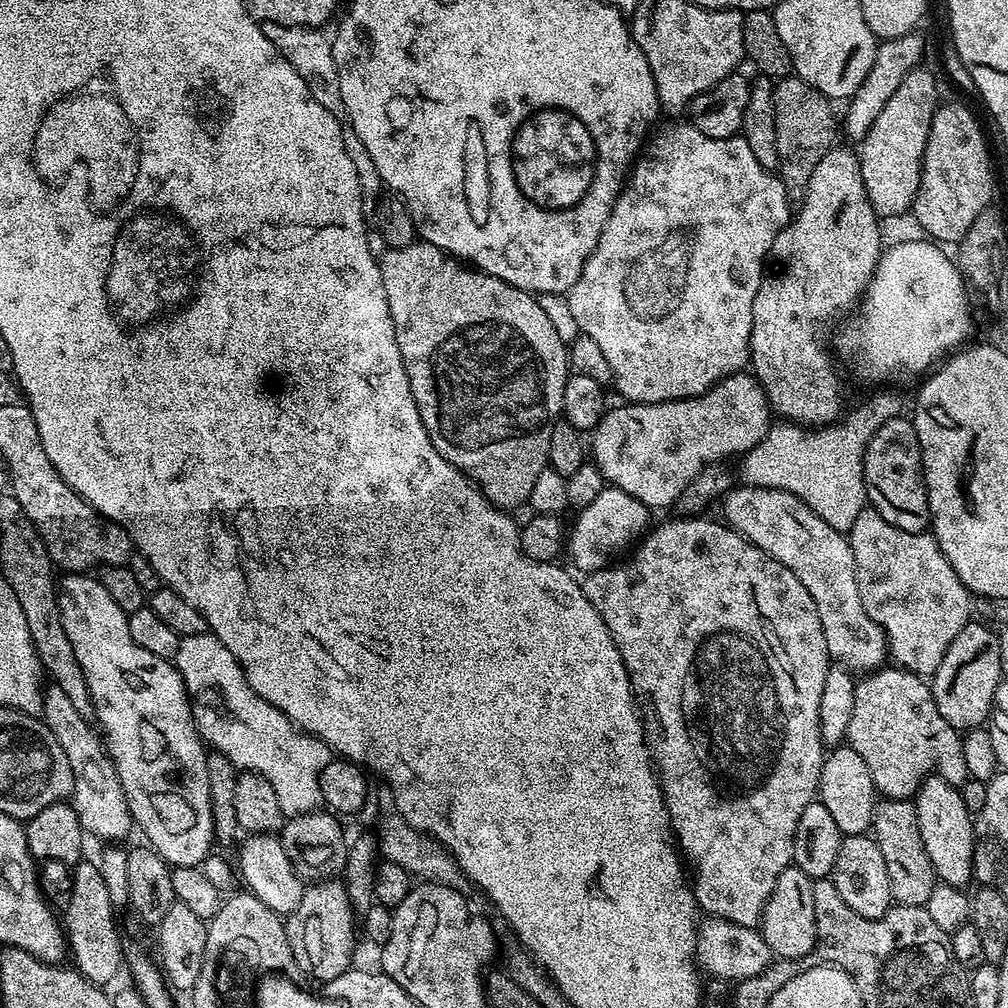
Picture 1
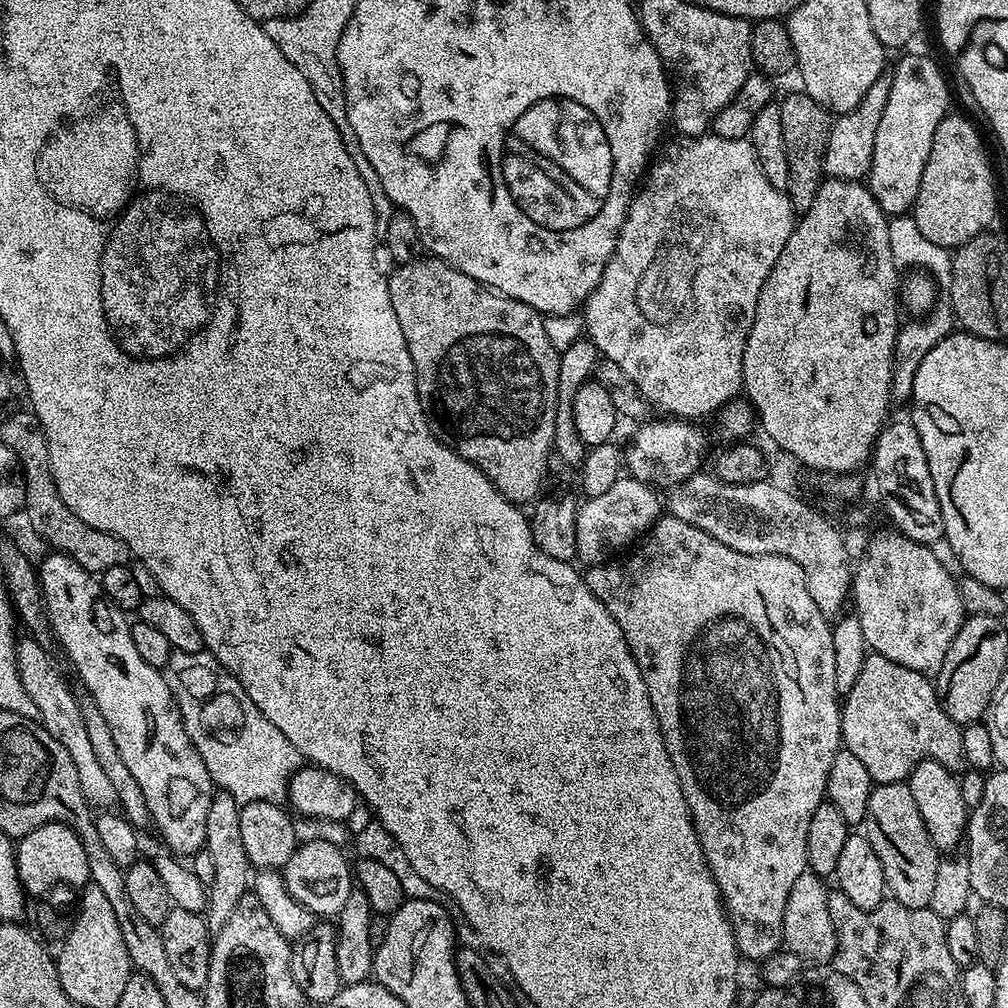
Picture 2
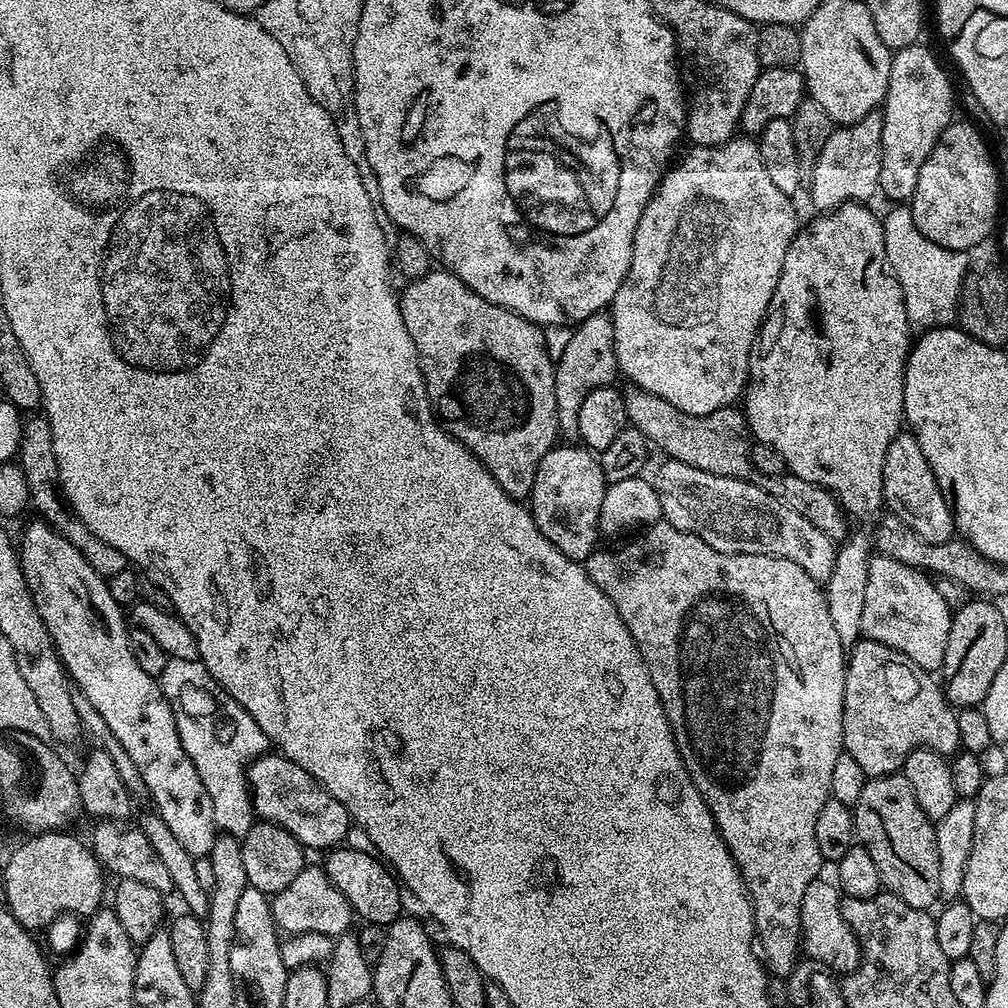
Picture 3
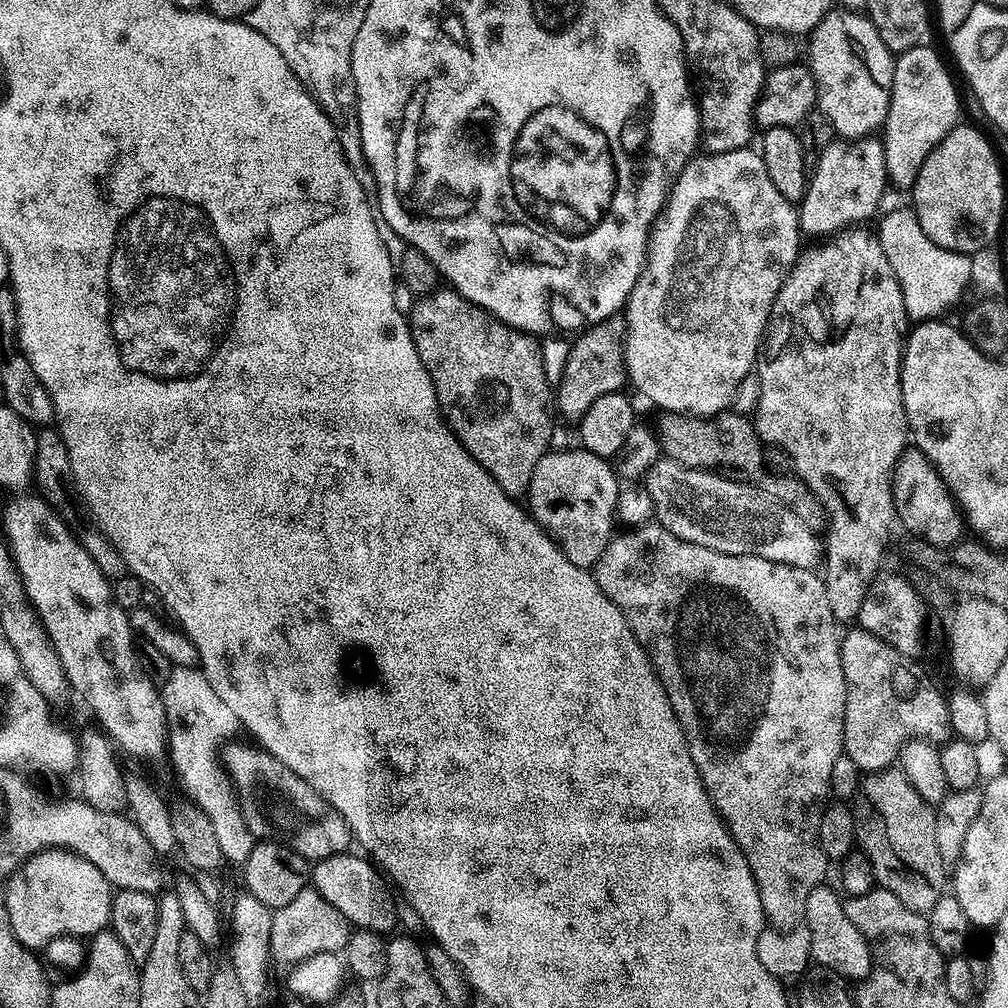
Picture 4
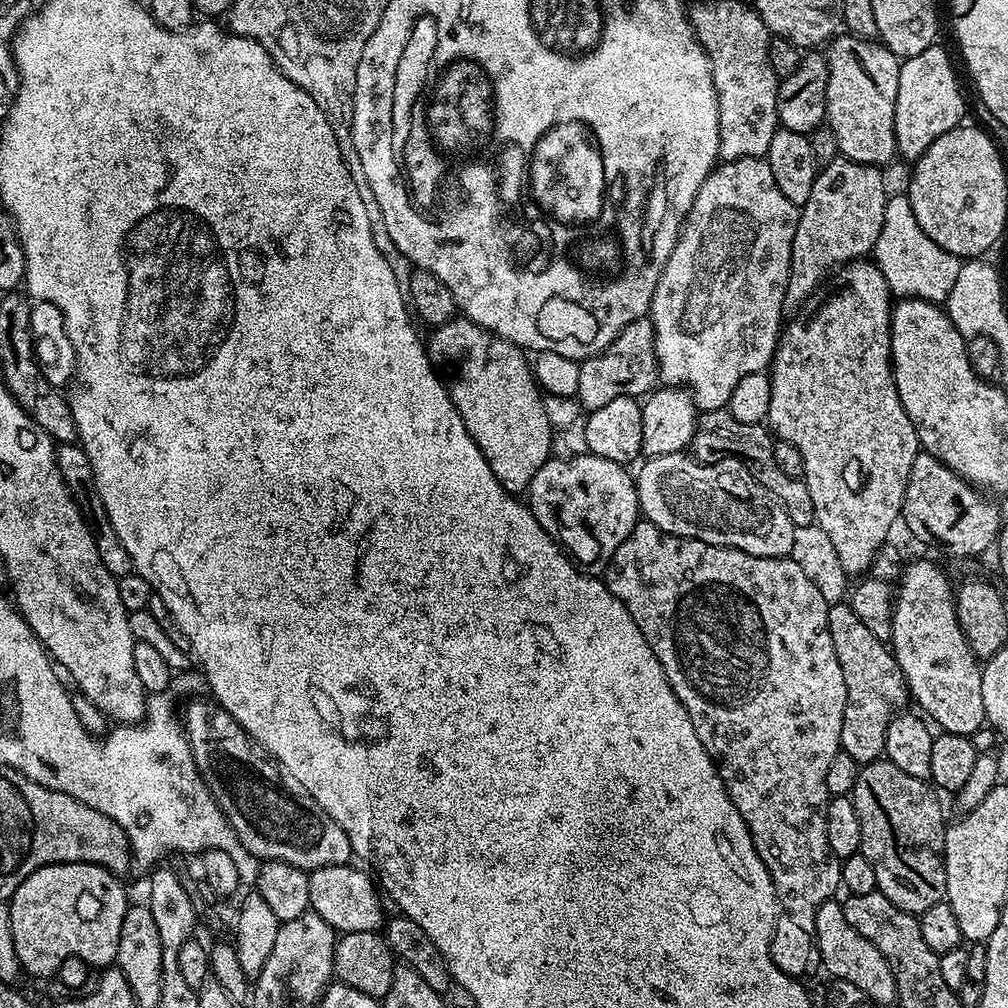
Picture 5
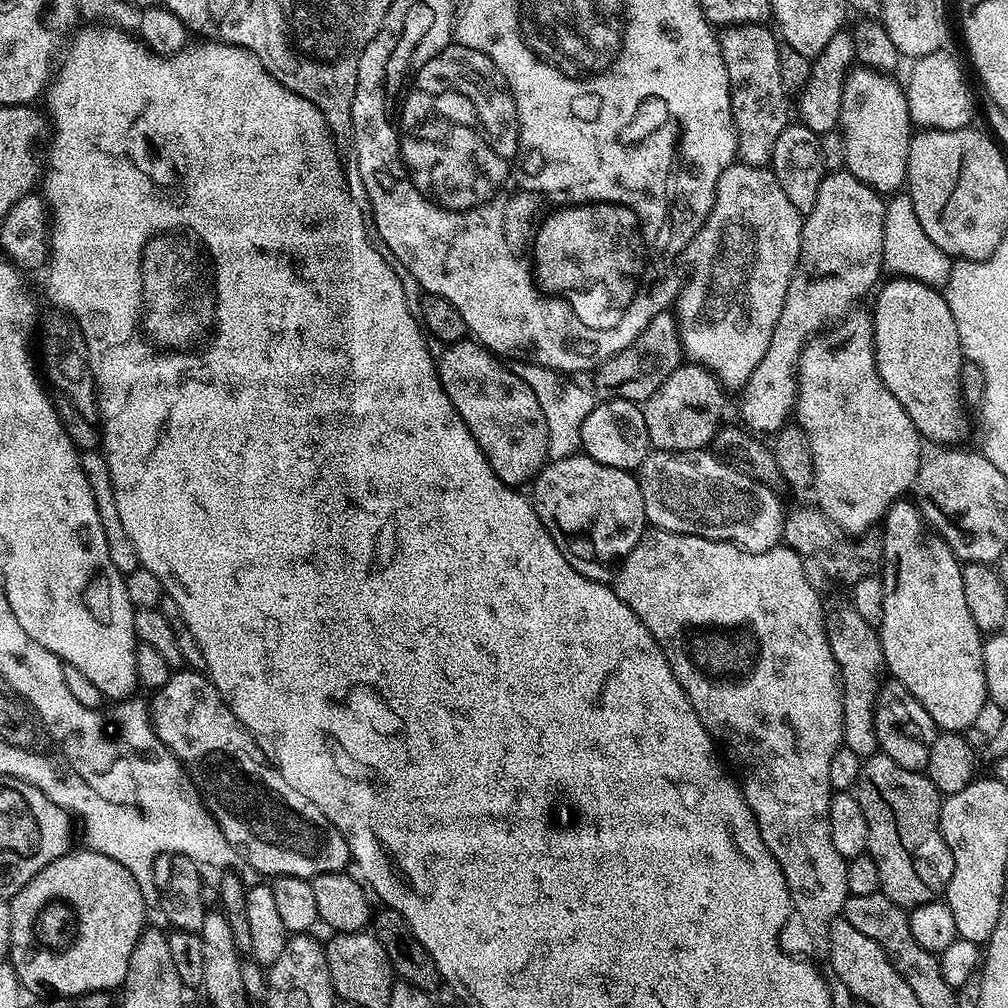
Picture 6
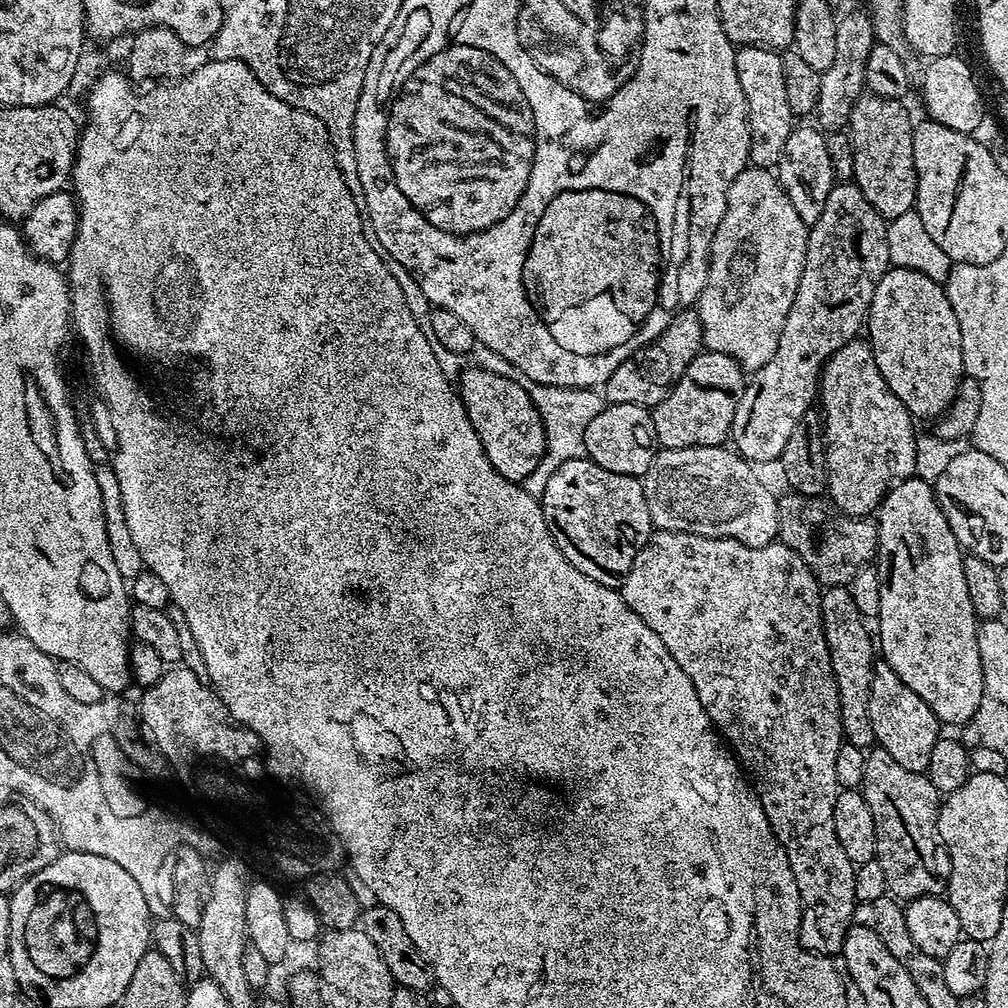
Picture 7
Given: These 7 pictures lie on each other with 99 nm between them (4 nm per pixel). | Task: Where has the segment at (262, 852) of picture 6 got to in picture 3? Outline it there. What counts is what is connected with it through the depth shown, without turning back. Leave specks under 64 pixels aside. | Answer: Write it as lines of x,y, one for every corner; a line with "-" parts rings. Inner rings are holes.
265,754
248,765
248,790
252,793
252,811
261,821
285,828
305,849
331,850
350,828
346,806
334,798
302,766
279,754

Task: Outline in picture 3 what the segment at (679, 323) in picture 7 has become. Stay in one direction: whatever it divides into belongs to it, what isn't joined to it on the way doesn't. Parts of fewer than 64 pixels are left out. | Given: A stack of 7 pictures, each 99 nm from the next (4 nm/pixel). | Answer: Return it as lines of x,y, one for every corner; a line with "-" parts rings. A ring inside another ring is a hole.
607,311
596,312
590,318
580,321
572,328
570,342
562,351
560,360
555,361
556,377
554,378
554,402
556,403
556,427
565,441
579,441
578,413
582,402
590,390
609,387
618,376
616,351
614,350
614,326
612,317

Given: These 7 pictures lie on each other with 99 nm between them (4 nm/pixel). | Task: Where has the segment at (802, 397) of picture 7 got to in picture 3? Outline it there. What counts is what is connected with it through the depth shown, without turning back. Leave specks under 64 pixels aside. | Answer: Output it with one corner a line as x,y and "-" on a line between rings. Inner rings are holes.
883,111
866,114
857,124
842,124
833,127
818,162
810,170
812,176
812,204
817,213
823,214
832,209
853,202
871,201
880,186
882,166
882,122

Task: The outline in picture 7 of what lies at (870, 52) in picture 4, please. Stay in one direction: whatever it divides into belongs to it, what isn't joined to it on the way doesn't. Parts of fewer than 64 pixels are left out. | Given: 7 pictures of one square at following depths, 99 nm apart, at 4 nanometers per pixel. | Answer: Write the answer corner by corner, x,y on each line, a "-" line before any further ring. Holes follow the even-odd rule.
865,94
854,102
854,110
848,119
847,131
854,150
854,174
852,180
862,190
866,202
878,210
885,221
898,218
898,214
913,211
916,206
916,171
914,170
914,146
912,145
913,117
908,117
905,105
899,100
887,100
881,96

